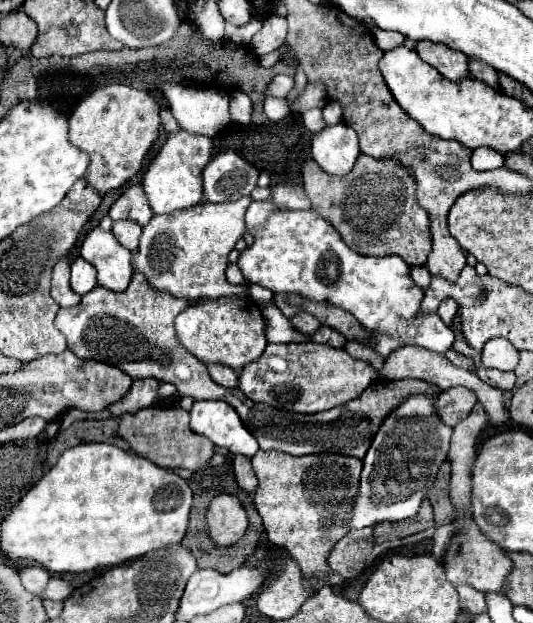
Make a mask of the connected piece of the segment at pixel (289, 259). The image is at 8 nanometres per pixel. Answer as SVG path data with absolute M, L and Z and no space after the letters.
M272 198L262 202L252 202L248 206L246 228L254 236L254 242L240 254L238 268L248 284L258 284L272 292L294 292L294 294L300 294L302 298L308 298L314 302L330 302L332 306L338 306L350 312L366 330L376 334L372 348L382 352L382 356L406 344L416 344L416 346L442 352L442 354L452 346L454 342L452 328L446 326L436 314L428 314L428 316L420 314L420 302L424 298L424 292L414 284L414 280L410 278L410 268L400 256L382 256L374 260L374 258L356 254L344 244L340 234L334 230L334 226L326 218L318 218L318 212L280 210Z

